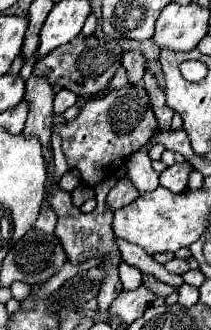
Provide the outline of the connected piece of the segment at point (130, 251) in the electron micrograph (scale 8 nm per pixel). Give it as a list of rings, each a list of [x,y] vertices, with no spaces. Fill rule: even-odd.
[[[115,238],[115,241],[121,252],[123,262],[139,268],[143,273],[152,274],[159,281],[175,288],[183,284],[181,275],[169,273],[162,264],[155,261],[141,247],[119,238]]]

